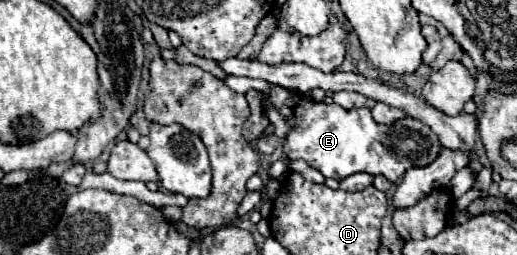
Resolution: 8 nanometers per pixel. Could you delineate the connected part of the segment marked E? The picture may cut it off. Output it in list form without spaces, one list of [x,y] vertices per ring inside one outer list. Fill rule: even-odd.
[[[273,85],[269,91],[269,107],[277,109],[289,125],[283,153],[289,159],[303,159],[325,177],[333,177],[337,181],[359,171],[385,175],[389,181],[397,181],[407,169],[427,165],[435,155],[439,155],[441,143],[437,135],[427,125],[411,117],[399,119],[391,125],[379,125],[367,107],[343,109],[335,103],[313,101],[301,93],[295,95],[295,91],[279,85]]]

